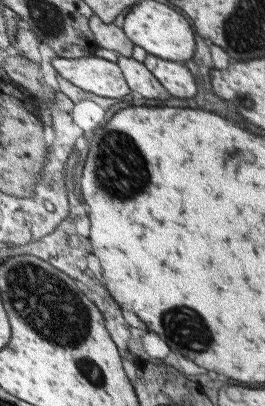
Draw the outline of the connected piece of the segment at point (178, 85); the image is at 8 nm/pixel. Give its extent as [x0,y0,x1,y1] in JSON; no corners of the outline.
[144,54,197,98]

